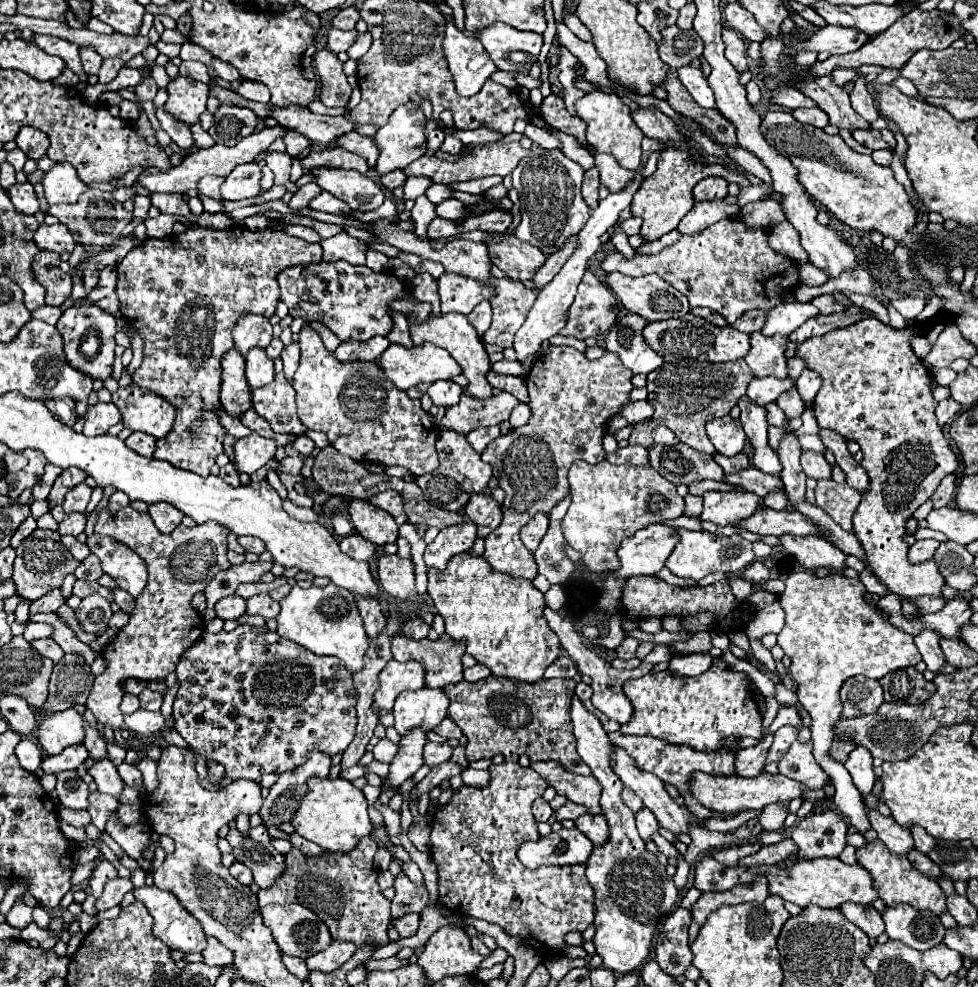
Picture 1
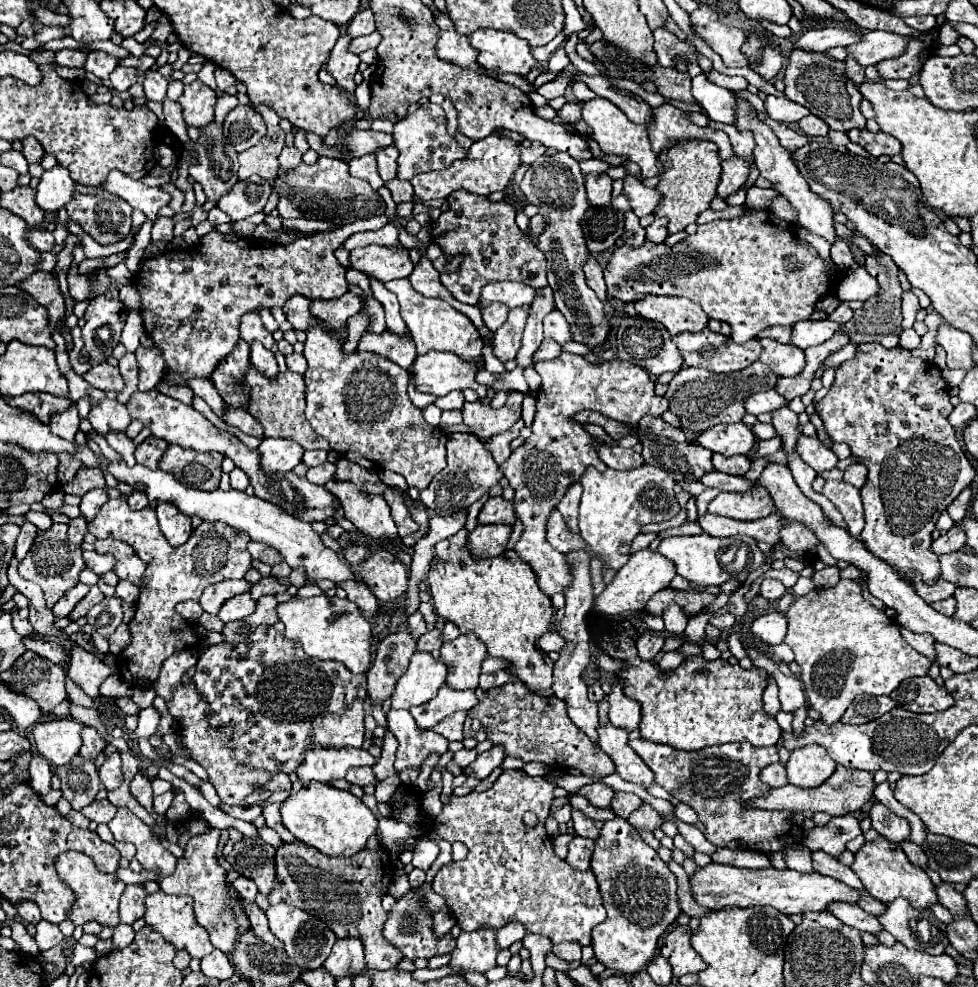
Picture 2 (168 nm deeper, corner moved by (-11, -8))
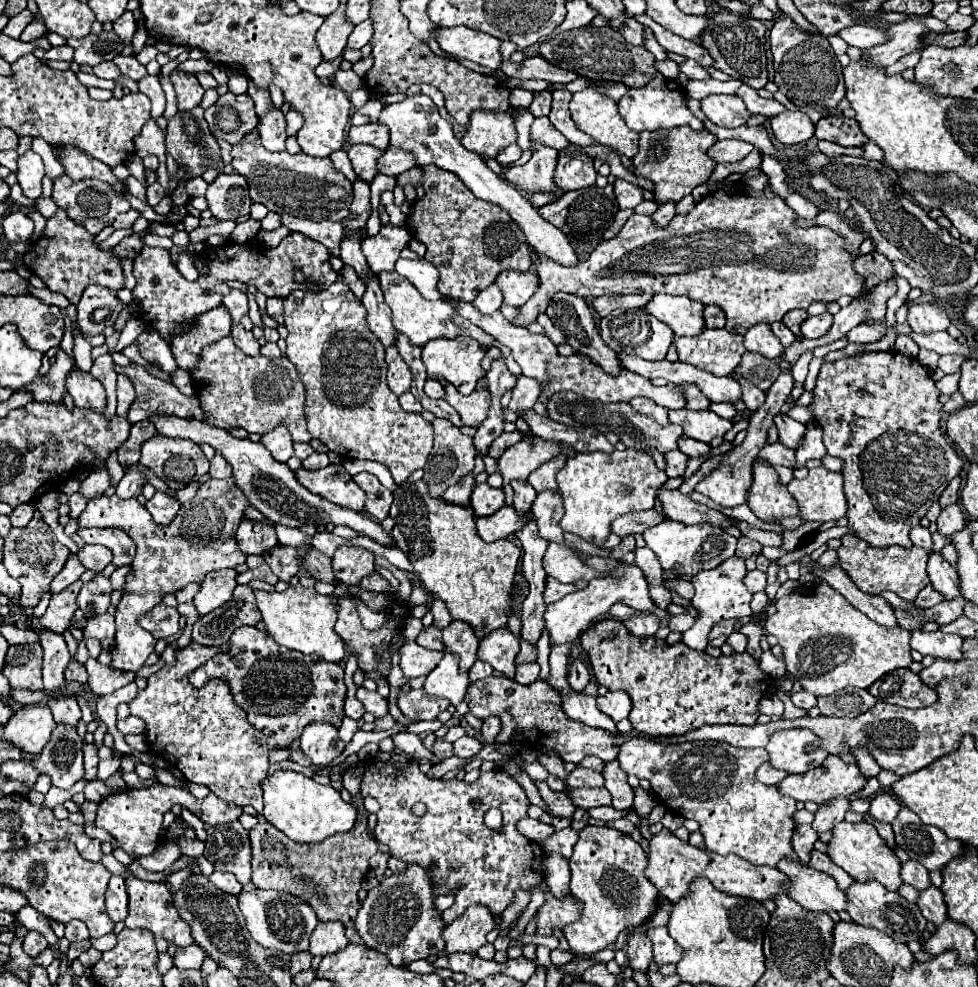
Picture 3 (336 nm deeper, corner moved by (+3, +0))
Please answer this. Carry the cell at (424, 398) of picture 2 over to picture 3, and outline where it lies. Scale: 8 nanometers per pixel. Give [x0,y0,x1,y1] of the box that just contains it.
[386,348,412,396]

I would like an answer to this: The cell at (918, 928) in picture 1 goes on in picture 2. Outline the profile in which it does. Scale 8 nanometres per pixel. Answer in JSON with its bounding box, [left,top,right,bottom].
[878,898,950,954]

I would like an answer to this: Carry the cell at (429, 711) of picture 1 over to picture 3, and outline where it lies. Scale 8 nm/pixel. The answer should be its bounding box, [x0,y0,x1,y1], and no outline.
[424,652,470,706]

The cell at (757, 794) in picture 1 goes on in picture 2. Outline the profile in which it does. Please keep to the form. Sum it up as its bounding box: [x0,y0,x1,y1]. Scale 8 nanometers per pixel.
[748,764,874,816]

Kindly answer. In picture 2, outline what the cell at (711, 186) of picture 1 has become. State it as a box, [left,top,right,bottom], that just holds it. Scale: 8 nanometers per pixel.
[718,156,754,198]

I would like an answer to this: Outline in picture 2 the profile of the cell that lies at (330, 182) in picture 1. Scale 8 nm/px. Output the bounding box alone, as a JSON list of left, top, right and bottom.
[274,158,384,226]

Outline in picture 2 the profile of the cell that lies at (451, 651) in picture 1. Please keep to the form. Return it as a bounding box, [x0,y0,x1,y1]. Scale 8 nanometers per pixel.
[440,634,488,690]

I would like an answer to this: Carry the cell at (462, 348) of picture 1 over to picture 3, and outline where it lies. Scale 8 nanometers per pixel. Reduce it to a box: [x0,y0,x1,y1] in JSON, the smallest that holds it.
[378,272,476,346]

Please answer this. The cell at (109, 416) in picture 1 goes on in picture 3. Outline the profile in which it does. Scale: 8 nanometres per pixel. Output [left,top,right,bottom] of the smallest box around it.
[66,370,106,414]

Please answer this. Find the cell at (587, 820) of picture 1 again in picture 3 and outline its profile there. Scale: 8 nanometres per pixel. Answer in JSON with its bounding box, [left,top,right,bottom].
[536,782,576,820]

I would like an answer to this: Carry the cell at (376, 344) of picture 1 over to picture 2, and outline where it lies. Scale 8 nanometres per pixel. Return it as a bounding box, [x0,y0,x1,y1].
[358,330,416,370]

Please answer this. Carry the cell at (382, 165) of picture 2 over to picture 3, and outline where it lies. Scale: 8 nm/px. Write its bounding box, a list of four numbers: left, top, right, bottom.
[376,146,416,176]

